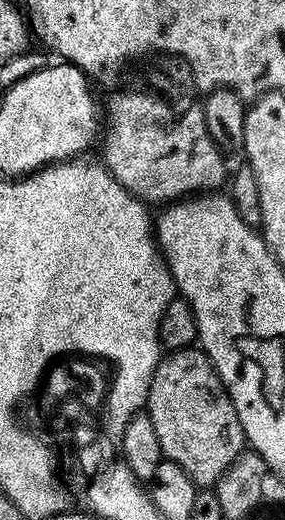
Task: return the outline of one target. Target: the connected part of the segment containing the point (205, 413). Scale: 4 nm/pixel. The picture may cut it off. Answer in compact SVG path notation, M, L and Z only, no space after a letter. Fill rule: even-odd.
M197 346L185 347L179 351L171 351L163 354L161 358L159 358L158 367L154 370L154 376L150 382L150 388L148 389L145 410L148 412L150 420L152 421L152 429L156 429L159 452L161 452L165 458L171 459L176 465L180 465L180 469L184 469L184 473L188 473L188 477L192 477L194 486L199 489L213 488L215 484L217 484L218 478L231 467L236 461L236 457L242 454L244 448L247 446L246 435L242 432L240 417L236 417L236 409L232 405L230 394L226 392L226 387L222 383L222 379L219 377L217 371L214 370L214 366L210 364L210 358L206 356L206 352L199 349Z

